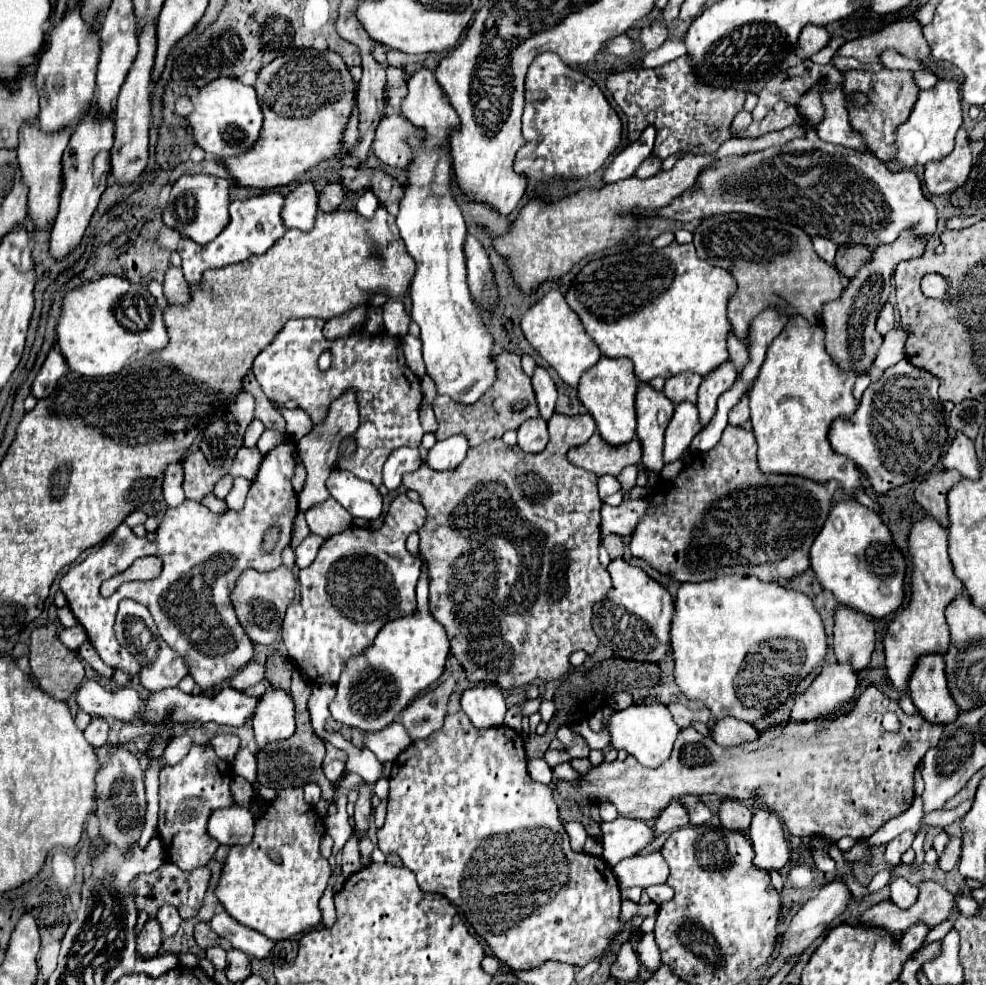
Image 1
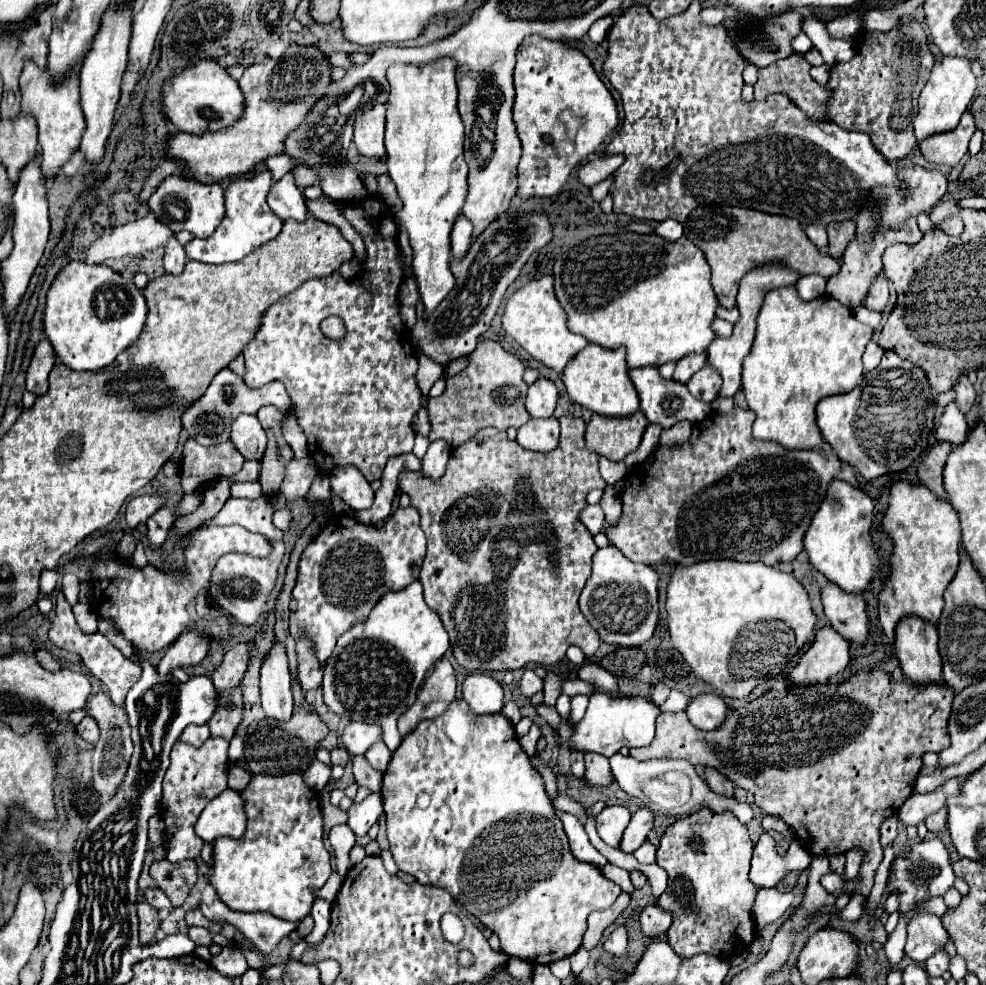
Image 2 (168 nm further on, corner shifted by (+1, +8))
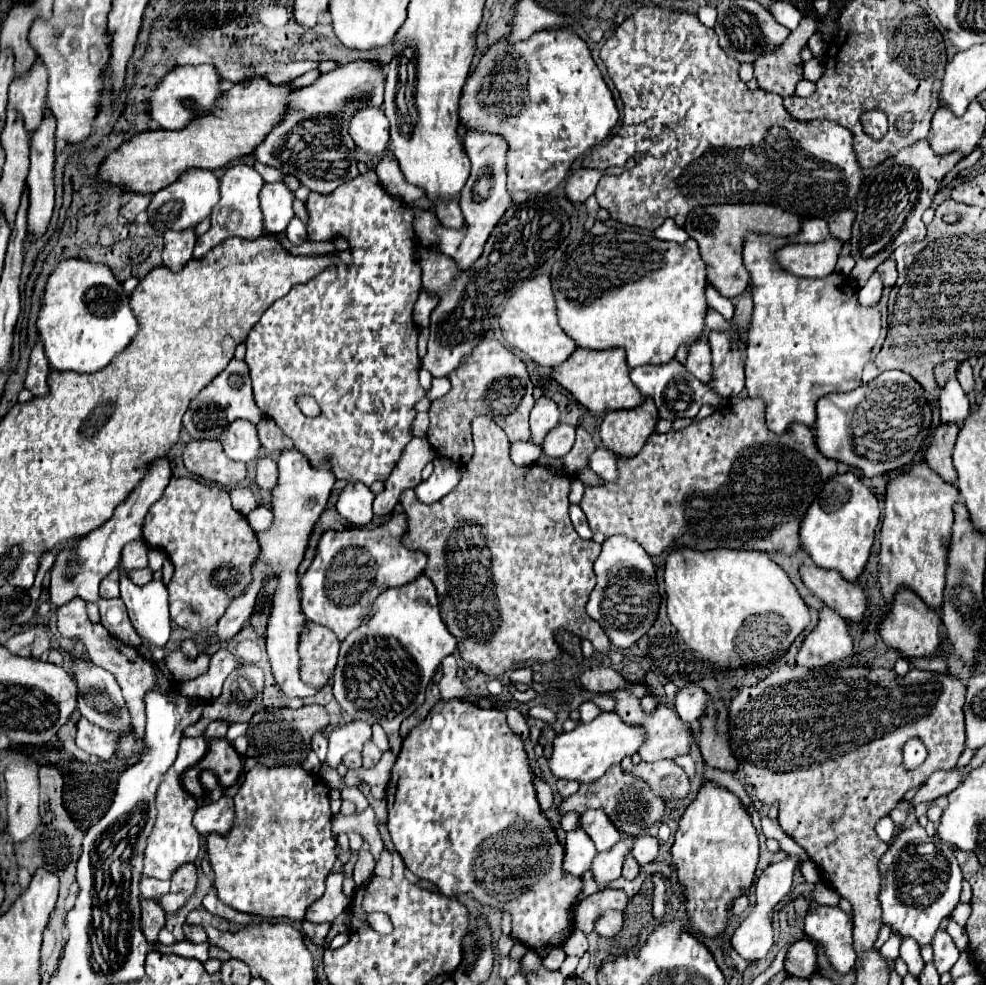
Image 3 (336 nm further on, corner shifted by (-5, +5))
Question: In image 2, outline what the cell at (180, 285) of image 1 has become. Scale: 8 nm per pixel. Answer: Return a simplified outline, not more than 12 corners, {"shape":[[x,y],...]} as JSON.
{"shape":[[172,238],[166,246],[164,268],[180,274],[186,266],[184,248]]}

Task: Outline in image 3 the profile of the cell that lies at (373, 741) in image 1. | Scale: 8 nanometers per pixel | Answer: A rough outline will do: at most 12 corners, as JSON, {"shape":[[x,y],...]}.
{"shape":[[366,721],[330,731],[328,763],[338,767],[350,749],[362,749],[372,731]]}

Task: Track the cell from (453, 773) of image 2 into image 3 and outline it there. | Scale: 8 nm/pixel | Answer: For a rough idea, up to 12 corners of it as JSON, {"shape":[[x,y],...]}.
{"shape":[[438,701],[386,787],[406,867],[562,945],[582,889],[504,711]]}

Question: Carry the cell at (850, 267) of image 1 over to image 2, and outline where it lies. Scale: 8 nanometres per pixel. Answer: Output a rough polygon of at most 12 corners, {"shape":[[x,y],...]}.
{"shape":[[854,222],[828,226],[828,254],[842,258],[856,234]]}

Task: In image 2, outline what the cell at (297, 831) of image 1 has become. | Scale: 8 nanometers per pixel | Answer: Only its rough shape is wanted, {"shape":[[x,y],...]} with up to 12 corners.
{"shape":[[302,774],[254,776],[246,834],[214,842],[236,912],[298,922],[330,852]]}

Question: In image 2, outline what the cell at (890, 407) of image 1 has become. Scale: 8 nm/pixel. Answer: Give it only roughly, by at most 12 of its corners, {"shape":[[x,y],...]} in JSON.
{"shape":[[886,352],[820,400],[824,440],[866,480],[906,470],[936,414],[926,372]]}

